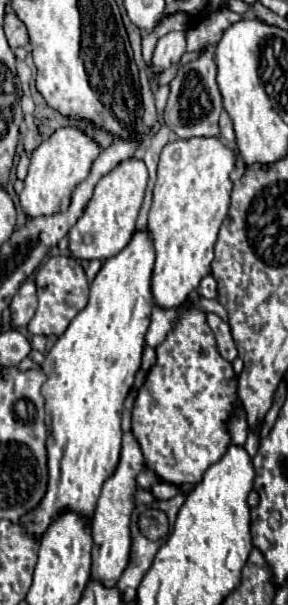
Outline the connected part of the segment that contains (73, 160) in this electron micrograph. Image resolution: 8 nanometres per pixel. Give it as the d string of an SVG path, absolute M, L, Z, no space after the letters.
M73 125L57 129L47 141L43 141L31 155L29 173L25 177L25 189L19 195L21 207L27 213L27 217L65 211L69 205L71 191L89 175L91 163L97 159L99 153L99 143L93 137L89 137L83 129Z

